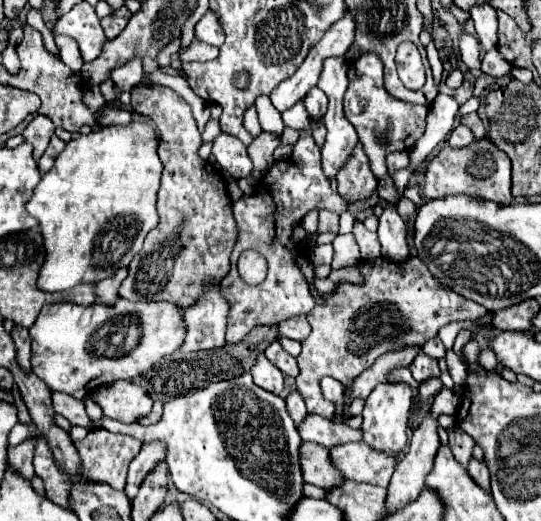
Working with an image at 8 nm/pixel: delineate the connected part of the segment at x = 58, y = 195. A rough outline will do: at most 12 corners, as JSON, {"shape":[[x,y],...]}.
{"shape":[[154,128],[66,144],[26,204],[40,290],[126,268],[158,224]]}

